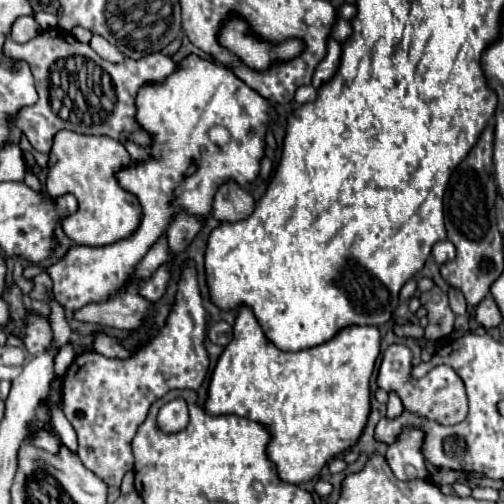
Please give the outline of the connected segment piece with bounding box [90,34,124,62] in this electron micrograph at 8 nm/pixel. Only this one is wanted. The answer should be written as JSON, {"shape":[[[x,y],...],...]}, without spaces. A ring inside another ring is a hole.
{"shape":[[[92,36],[92,40],[90,40],[90,46],[92,46],[92,50],[100,56],[100,58],[104,58],[104,60],[108,60],[108,62],[124,62],[124,54],[114,46],[114,44],[110,44],[106,38],[102,38],[102,36]]]}

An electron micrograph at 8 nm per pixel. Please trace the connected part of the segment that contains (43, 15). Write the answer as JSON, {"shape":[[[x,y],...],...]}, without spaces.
{"shape":[[[35,12],[33,17],[38,24],[40,24],[42,30],[51,30],[58,26],[58,17],[55,14],[48,12]]]}

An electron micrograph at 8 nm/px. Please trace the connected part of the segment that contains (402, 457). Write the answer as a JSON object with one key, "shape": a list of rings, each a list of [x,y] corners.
{"shape":[[[406,428],[400,434],[398,442],[388,446],[386,460],[398,480],[416,480],[428,476],[424,456],[420,452],[420,442],[422,442],[422,432]]]}

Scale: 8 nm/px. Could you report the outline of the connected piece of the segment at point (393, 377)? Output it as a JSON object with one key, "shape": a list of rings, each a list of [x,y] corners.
{"shape":[[[392,344],[382,358],[378,386],[386,392],[396,392],[404,408],[416,416],[424,416],[438,424],[458,424],[468,414],[468,398],[462,378],[450,366],[436,366],[422,378],[412,378],[412,350],[404,344]]]}

